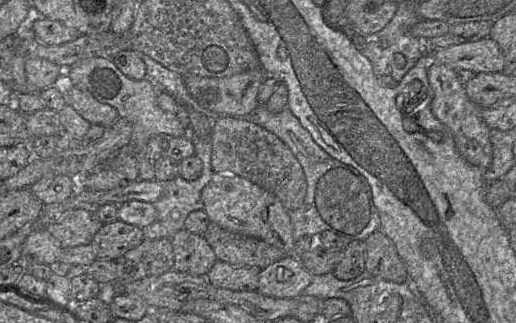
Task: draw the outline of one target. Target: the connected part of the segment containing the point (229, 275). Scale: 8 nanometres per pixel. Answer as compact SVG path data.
M217 260L206 274L206 279L214 286L234 291L254 291L258 288L261 269L240 267Z

